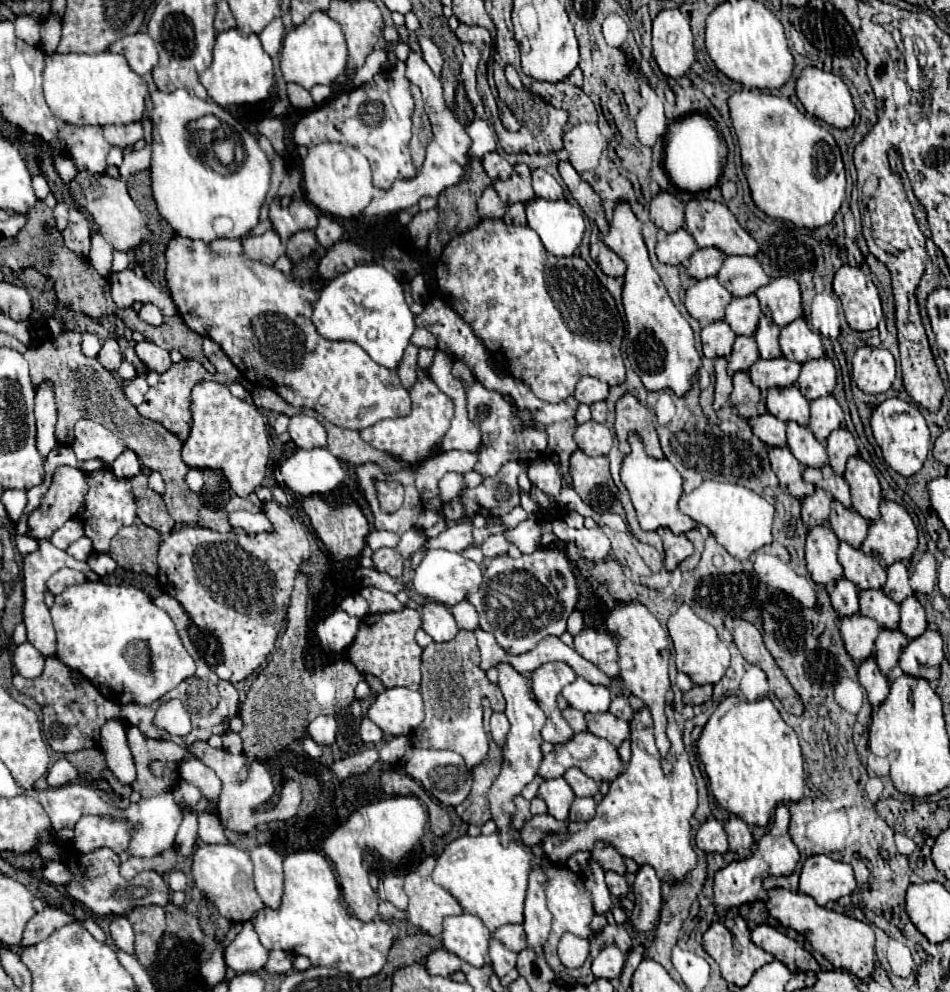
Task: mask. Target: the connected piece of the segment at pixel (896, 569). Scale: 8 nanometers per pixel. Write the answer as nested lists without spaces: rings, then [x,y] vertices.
[[[896,561],[888,567],[888,581],[882,587],[886,595],[898,603],[902,603],[906,597],[914,595],[914,591],[908,585],[908,565],[906,561]]]

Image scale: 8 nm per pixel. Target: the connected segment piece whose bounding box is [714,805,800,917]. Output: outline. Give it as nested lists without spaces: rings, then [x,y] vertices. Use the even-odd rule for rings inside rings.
[[[780,805],[776,809],[776,817],[774,817],[774,823],[780,823],[780,837],[778,835],[772,835],[772,833],[766,833],[760,843],[756,845],[756,851],[746,857],[746,859],[738,859],[738,861],[732,861],[728,867],[720,869],[716,875],[714,875],[714,905],[716,905],[716,913],[720,917],[726,915],[726,911],[732,907],[740,907],[747,903],[752,903],[758,899],[758,893],[762,889],[762,881],[766,877],[788,877],[794,873],[794,867],[798,865],[800,861],[800,851],[798,847],[794,845],[790,833],[788,833],[788,823],[790,823],[790,811],[786,805]]]

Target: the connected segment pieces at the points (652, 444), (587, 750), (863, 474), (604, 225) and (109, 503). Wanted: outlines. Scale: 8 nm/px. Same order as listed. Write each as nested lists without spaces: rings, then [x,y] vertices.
[[[624,395],[616,403],[616,423],[614,423],[622,455],[630,453],[630,445],[626,441],[628,433],[636,433],[642,439],[644,449],[646,449],[646,453],[650,457],[664,459],[664,453],[660,449],[660,441],[658,441],[654,423],[656,423],[654,413],[650,409],[646,409],[636,397]]]
[[[576,735],[570,743],[566,745],[554,745],[554,751],[544,755],[542,765],[538,769],[538,775],[542,779],[552,779],[552,777],[562,777],[570,767],[580,767],[588,777],[592,777],[596,783],[612,783],[620,771],[622,771],[622,761],[614,745],[610,745],[606,739],[596,737],[596,735]]]
[[[854,455],[848,459],[844,479],[850,485],[852,507],[868,521],[876,521],[880,515],[878,505],[882,501],[882,491],[872,465],[864,461],[860,455]]]
[[[568,161],[558,163],[558,171],[560,171],[560,177],[564,179],[564,183],[568,185],[572,197],[582,207],[582,211],[590,217],[590,221],[598,227],[600,233],[606,233],[608,231],[608,221],[606,221],[604,205],[602,205],[598,193],[574,171],[574,167]]]
[[[106,471],[86,473],[90,491],[86,495],[86,513],[84,513],[84,535],[92,541],[94,551],[108,553],[112,537],[126,525],[136,521],[136,503],[130,493],[130,479],[118,479]]]

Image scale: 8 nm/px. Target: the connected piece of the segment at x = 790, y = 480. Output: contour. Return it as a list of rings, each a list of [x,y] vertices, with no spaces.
[[[768,447],[768,457],[772,463],[772,471],[776,473],[780,485],[784,485],[794,497],[802,499],[814,493],[814,485],[802,479],[802,463],[794,459],[788,447]]]

